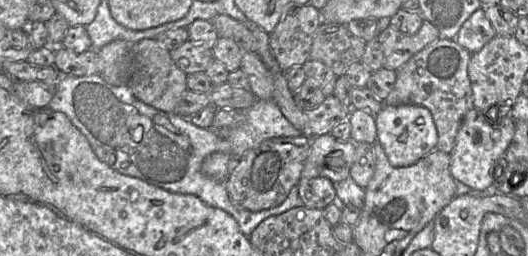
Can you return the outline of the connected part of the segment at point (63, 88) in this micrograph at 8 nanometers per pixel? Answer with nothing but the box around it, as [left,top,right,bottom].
[47,74,303,237]

